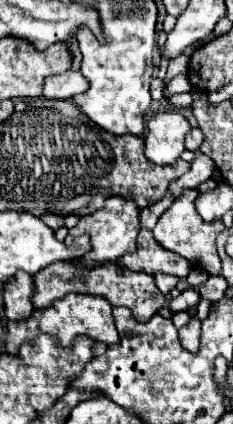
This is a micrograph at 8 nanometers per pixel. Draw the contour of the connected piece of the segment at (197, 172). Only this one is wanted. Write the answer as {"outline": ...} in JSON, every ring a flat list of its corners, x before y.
{"outline":[[198,154,198,156,192,160,190,170,188,170,182,178,178,178,178,180,174,180,174,182,170,184,168,194,170,194,174,200,178,200,184,192,196,190,202,182,206,182,208,178,212,178,212,174,214,174,214,162,212,162,208,156]]}

